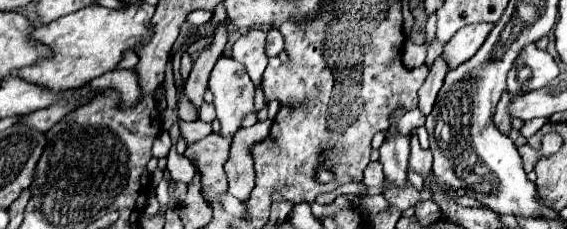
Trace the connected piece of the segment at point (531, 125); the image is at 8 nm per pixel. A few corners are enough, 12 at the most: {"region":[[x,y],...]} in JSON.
{"region":[[549,118],[527,120],[519,134],[523,138],[533,136]]}

